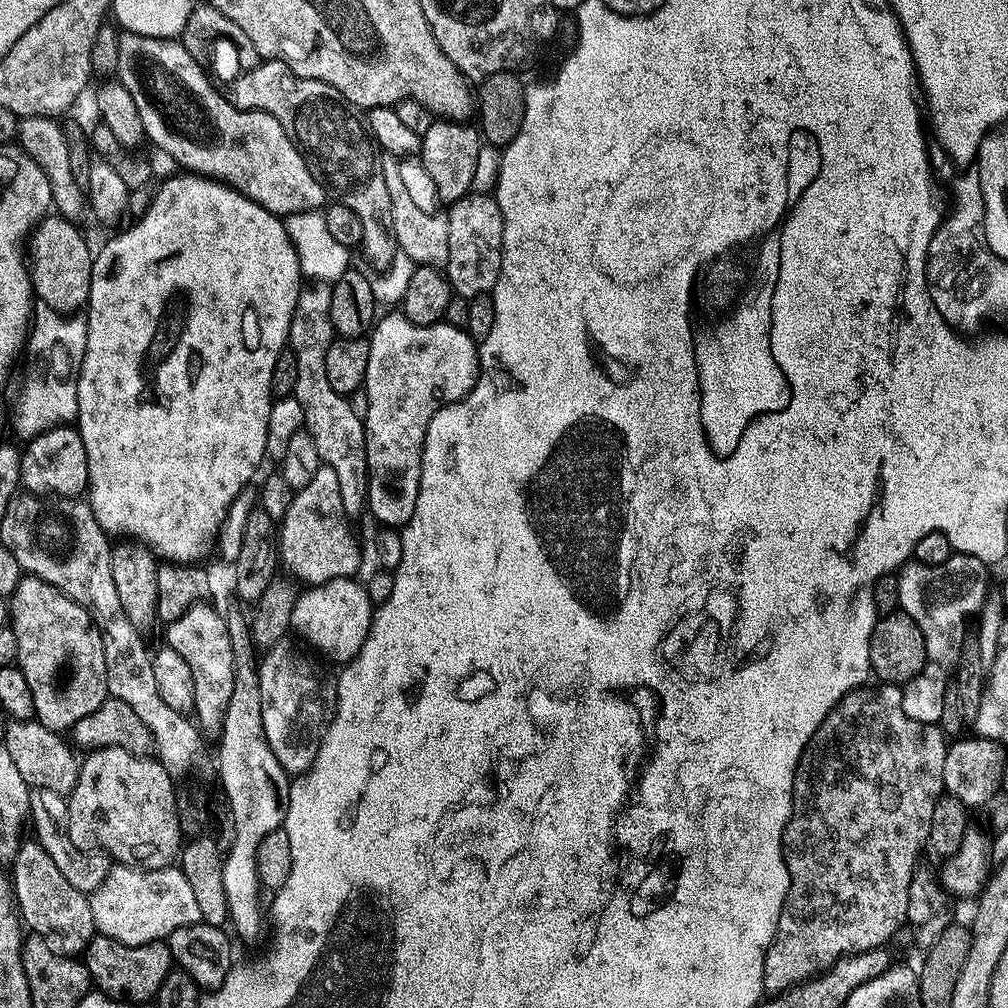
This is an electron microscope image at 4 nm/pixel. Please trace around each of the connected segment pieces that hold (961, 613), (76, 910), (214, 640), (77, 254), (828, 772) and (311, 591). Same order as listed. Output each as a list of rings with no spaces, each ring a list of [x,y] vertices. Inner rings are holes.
[[[954,554],[946,562],[942,562],[942,566],[930,566],[929,568],[912,558],[899,569],[898,594],[900,595],[900,608],[910,618],[914,618],[918,630],[936,628],[936,638],[924,639],[926,654],[929,659],[936,656],[936,660],[951,660],[953,663],[959,660],[960,652],[966,646],[966,636],[958,636],[958,634],[947,636],[944,628],[961,628],[965,633],[969,631],[970,622],[968,619],[971,616],[973,619],[979,613],[990,591],[988,572],[990,572],[989,565],[983,564],[978,558],[963,554]]]
[[[35,842],[21,843],[15,860],[11,861],[10,875],[21,921],[27,927],[29,924],[31,931],[42,937],[50,950],[63,956],[79,957],[93,936],[97,935],[88,896],[74,890],[74,886],[66,882],[66,877],[62,870],[58,870],[58,866],[54,866],[50,854],[46,854],[46,850],[42,850],[42,846]]]
[[[205,602],[203,604],[195,604],[190,606],[184,613],[182,613],[173,624],[167,625],[166,632],[168,632],[168,640],[166,640],[167,647],[174,649],[178,654],[182,654],[182,659],[186,661],[186,666],[190,666],[190,674],[194,678],[194,723],[201,733],[208,738],[219,737],[222,726],[224,725],[224,715],[226,714],[226,706],[230,706],[230,693],[234,690],[234,650],[230,642],[230,634],[228,633],[228,621],[223,615],[219,616],[214,609],[211,608],[211,603]]]
[[[48,214],[30,233],[30,275],[35,299],[61,314],[79,313],[87,305],[90,294],[94,252],[93,249],[88,249],[87,238],[76,227],[73,221],[67,220],[64,216]]]
[[[877,683],[873,686],[853,688],[845,694],[830,710],[830,714],[818,726],[818,730],[804,747],[800,755],[800,765],[796,767],[796,777],[792,787],[792,817],[786,822],[782,834],[784,861],[790,874],[790,890],[784,899],[782,914],[778,918],[776,938],[764,953],[764,990],[768,994],[779,994],[790,990],[795,984],[804,984],[832,968],[843,956],[854,956],[859,952],[870,952],[885,947],[888,939],[905,927],[907,918],[907,899],[912,876],[920,863],[920,851],[925,851],[930,834],[930,818],[934,814],[934,802],[945,791],[943,784],[943,762],[949,745],[946,736],[935,724],[914,722],[902,708],[902,691],[895,684]]]
[[[343,576],[305,587],[296,597],[292,615],[291,631],[297,632],[297,637],[305,636],[321,652],[321,657],[329,656],[330,659],[337,660],[337,665],[340,666],[353,660],[358,650],[362,650],[362,642],[366,642],[366,634],[372,625],[374,605],[368,597],[367,587],[358,581],[359,579]]]

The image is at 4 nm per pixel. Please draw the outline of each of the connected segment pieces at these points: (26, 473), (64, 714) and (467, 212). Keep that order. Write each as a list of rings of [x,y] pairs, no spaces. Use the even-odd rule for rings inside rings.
[[[72,426],[52,428],[27,441],[20,458],[20,482],[33,496],[83,497],[88,490],[88,463],[79,431]]]
[[[21,575],[14,594],[10,597],[10,626],[18,638],[16,664],[26,674],[30,694],[34,694],[35,719],[51,732],[67,733],[86,714],[94,714],[102,702],[109,699],[106,682],[106,654],[100,631],[92,623],[91,614],[81,604],[62,594],[50,582],[37,576]]]
[[[473,191],[447,209],[450,226],[450,254],[446,275],[457,296],[482,296],[495,288],[502,270],[502,210],[495,195]]]

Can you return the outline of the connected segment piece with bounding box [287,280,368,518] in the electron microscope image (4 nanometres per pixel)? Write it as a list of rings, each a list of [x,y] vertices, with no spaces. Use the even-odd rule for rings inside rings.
[[[326,280],[305,283],[298,294],[296,309],[290,322],[287,347],[298,362],[298,382],[294,395],[302,402],[304,426],[318,446],[321,464],[330,466],[338,474],[338,490],[342,493],[342,506],[349,517],[356,518],[368,503],[368,463],[364,422],[359,411],[352,409],[352,400],[340,396],[326,378],[326,350],[332,345],[334,333],[330,318],[332,284]]]

